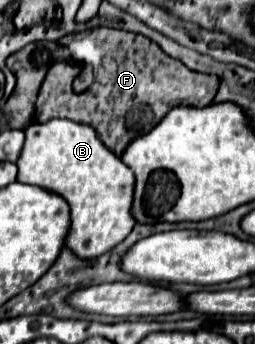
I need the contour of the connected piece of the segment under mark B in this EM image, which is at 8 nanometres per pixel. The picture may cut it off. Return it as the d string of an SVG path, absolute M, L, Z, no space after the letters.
M67 118L29 124L17 166L17 182L47 188L69 202L71 230L65 246L75 250L81 258L101 256L101 252L125 240L137 224L131 214L135 174L103 144L97 130L89 124L77 124Z

